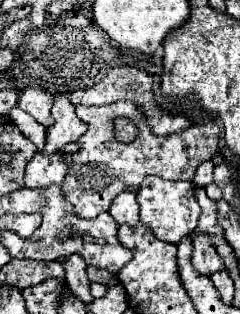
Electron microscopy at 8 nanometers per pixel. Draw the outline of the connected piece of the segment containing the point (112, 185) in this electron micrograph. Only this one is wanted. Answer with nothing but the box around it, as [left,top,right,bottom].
[63,100,221,218]

